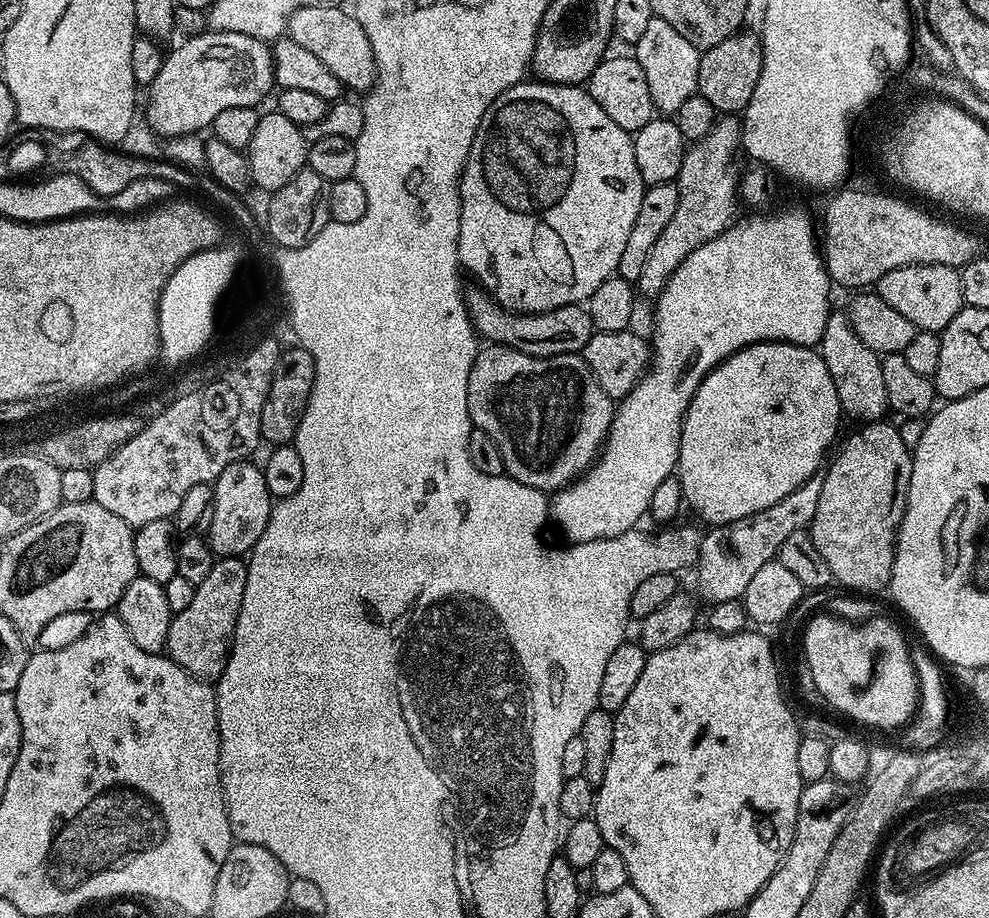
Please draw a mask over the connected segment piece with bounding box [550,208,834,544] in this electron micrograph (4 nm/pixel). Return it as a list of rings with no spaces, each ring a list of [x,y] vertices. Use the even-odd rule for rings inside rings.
[[[784,208],[781,212],[776,212],[773,216],[748,216],[745,220],[737,219],[729,224],[728,229],[720,236],[715,236],[710,242],[698,246],[678,270],[666,282],[666,286],[661,290],[659,296],[655,297],[656,304],[656,333],[650,336],[650,363],[647,372],[641,376],[638,383],[632,387],[630,394],[615,405],[612,414],[612,425],[608,431],[608,436],[604,440],[604,446],[600,449],[600,455],[597,456],[588,471],[577,480],[572,481],[566,488],[560,489],[550,500],[550,520],[554,525],[560,527],[560,532],[565,536],[565,541],[574,544],[585,544],[595,540],[605,540],[621,536],[627,532],[633,531],[636,524],[643,516],[646,516],[650,506],[650,498],[654,490],[666,478],[677,471],[680,462],[680,439],[682,438],[682,426],[684,425],[684,415],[706,374],[710,370],[718,367],[726,358],[730,358],[738,350],[749,348],[752,344],[762,344],[765,342],[779,342],[781,344],[797,344],[803,348],[811,348],[819,345],[822,334],[826,330],[826,322],[830,315],[828,308],[828,299],[832,296],[834,285],[829,277],[828,268],[824,265],[821,245],[818,243],[818,228],[812,225],[812,220],[800,208]]]

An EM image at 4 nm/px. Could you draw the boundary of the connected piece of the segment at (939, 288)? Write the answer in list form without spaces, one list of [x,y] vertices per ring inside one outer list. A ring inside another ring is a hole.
[[[911,264],[890,270],[874,286],[876,295],[893,310],[898,310],[906,322],[913,324],[922,332],[943,332],[946,326],[965,307],[962,298],[962,282],[957,269],[945,264]]]

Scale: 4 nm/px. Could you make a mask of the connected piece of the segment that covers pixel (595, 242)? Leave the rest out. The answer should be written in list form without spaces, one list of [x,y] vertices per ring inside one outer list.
[[[521,82],[515,84],[510,90],[498,94],[498,98],[494,98],[494,102],[486,110],[486,114],[478,126],[468,160],[464,163],[464,173],[460,176],[460,237],[458,238],[458,254],[460,255],[461,269],[467,275],[469,272],[470,275],[476,276],[475,283],[483,288],[496,303],[501,304],[506,310],[510,310],[511,312],[553,312],[555,308],[561,308],[567,304],[580,304],[587,301],[588,296],[594,294],[594,290],[598,290],[598,286],[602,286],[602,282],[606,282],[606,278],[613,276],[617,269],[619,269],[622,250],[626,250],[626,242],[630,238],[630,230],[634,230],[634,218],[638,218],[638,206],[642,206],[642,198],[644,197],[646,186],[642,182],[642,174],[638,174],[638,162],[634,162],[633,133],[622,130],[622,126],[618,126],[618,122],[612,121],[607,116],[606,110],[602,110],[602,106],[598,106],[598,102],[594,102],[594,98],[588,92],[587,87],[577,86],[575,84],[528,83]]]

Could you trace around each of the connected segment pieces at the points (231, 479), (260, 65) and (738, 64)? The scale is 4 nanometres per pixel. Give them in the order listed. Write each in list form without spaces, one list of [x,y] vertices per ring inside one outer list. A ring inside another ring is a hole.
[[[248,458],[234,462],[214,481],[214,514],[206,529],[206,539],[217,558],[247,557],[272,513],[274,498],[268,493],[263,467],[252,462]]]
[[[205,30],[199,36],[190,36],[179,41],[181,44],[172,52],[165,55],[162,70],[147,89],[148,92],[148,124],[160,135],[160,138],[175,138],[177,136],[190,136],[200,134],[200,131],[211,129],[214,118],[222,114],[222,110],[230,110],[230,106],[250,106],[256,108],[268,96],[268,91],[273,91],[276,79],[274,78],[274,66],[272,65],[272,49],[265,41],[258,38],[250,38],[250,34],[230,34],[229,32],[213,32]]]
[[[741,30],[730,34],[718,42],[718,46],[703,49],[698,66],[697,93],[710,106],[714,106],[720,114],[740,114],[750,102],[754,94],[754,86],[758,86],[758,74],[762,74],[762,58],[764,57],[764,41],[749,30]]]

